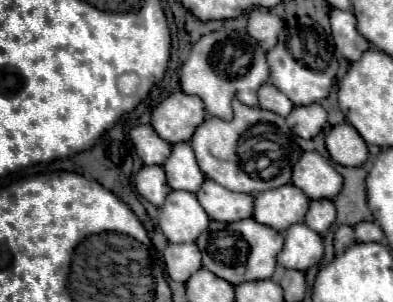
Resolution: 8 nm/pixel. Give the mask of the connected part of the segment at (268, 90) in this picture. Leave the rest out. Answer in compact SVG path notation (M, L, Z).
M265 82L259 88L259 106L265 108L265 110L277 112L279 116L287 116L293 108L293 102L281 90L277 90L273 84Z

